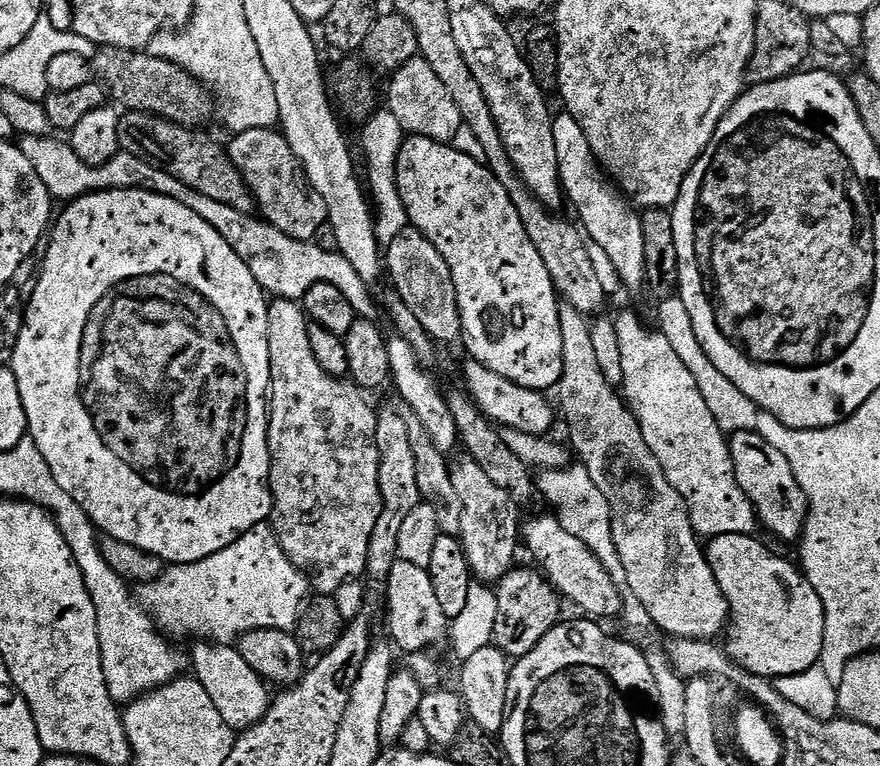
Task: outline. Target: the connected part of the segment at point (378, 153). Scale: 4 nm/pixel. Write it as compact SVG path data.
M377 110L368 117L364 128L364 152L368 155L368 180L366 176L366 188L370 193L371 203L374 205L374 219L376 222L376 241L382 246L387 246L390 242L394 242L394 238L398 238L398 234L402 234L409 228L408 215L406 214L406 206L400 197L398 190L398 182L396 181L396 167L398 166L398 154L402 150L406 133L404 127L398 122L398 118L394 118L394 114L387 110Z

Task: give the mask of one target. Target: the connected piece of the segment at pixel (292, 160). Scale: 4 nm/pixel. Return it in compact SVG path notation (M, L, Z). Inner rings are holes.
M275 127L250 129L235 133L231 139L232 144L227 145L228 156L234 166L238 166L246 186L252 191L259 215L290 238L315 241L316 235L325 231L328 222L326 202L322 202L322 194L318 194L309 182L283 131Z

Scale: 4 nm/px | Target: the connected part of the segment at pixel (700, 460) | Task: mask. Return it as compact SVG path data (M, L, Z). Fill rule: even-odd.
M632 312L617 315L615 321L618 343L622 349L622 395L642 430L642 438L646 438L646 446L650 446L650 454L658 458L658 466L662 466L666 482L670 482L670 486L678 490L682 502L686 502L686 510L690 514L690 522L697 536L711 538L722 534L746 536L755 533L758 517L750 498L746 498L742 486L738 486L732 455L728 449L729 437L718 426L718 422L714 422L710 409L706 407L706 401L698 391L698 382L694 382L694 374L686 370L686 365L679 360L678 353L655 327L647 328Z

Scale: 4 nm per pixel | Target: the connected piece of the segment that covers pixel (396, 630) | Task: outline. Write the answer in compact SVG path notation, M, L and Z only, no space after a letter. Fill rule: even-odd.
M397 560L386 581L388 622L391 643L404 654L435 649L435 644L445 643L450 632L450 621L442 614L442 606L434 595L434 582L430 582L427 568L414 566L405 560Z

